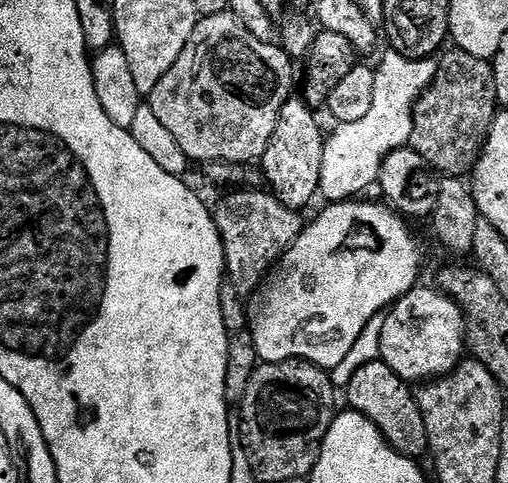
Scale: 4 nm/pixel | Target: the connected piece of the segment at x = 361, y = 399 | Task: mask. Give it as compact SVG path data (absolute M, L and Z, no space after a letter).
M381 359L368 363L368 367L360 367L356 375L352 375L350 384L345 386L344 393L350 400L349 408L356 413L363 413L384 435L384 439L398 453L406 457L422 459L427 456L430 444L428 431L424 427L424 415L418 406L418 398L411 386L403 381L392 367L388 367Z

